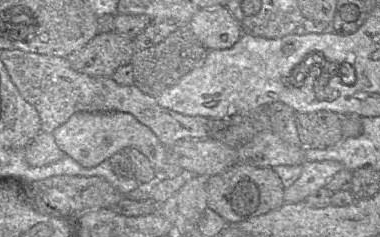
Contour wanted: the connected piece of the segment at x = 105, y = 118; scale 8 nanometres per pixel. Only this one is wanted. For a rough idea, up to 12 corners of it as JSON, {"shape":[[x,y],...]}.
{"shape":[[76,112],[52,134],[84,168],[127,147],[157,180],[166,147],[129,113]]}

